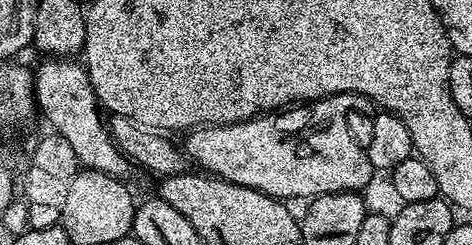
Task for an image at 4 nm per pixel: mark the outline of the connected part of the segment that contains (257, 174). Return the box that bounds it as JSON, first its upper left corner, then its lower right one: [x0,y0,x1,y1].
[183,95,375,201]

